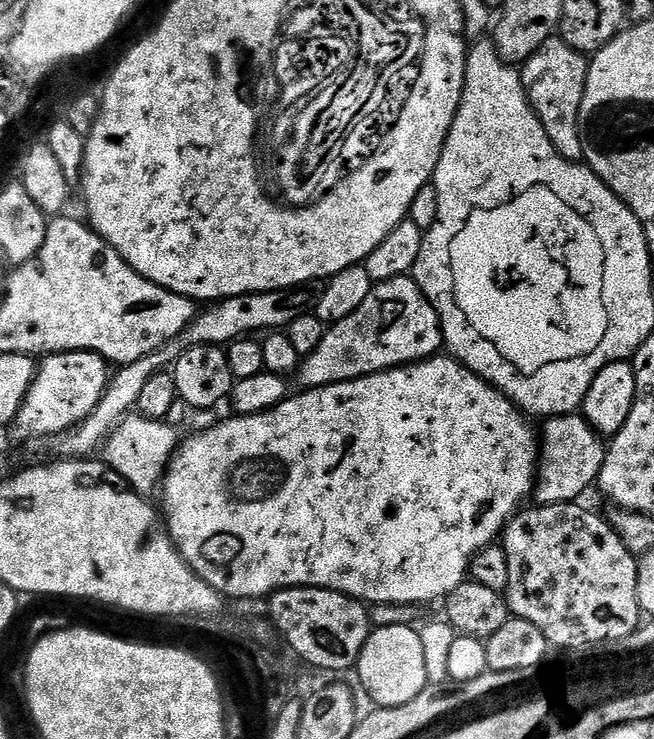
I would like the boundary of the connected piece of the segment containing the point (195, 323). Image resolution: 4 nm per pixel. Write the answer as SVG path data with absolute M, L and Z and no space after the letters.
M296 290L282 292L261 292L256 295L231 296L225 300L209 303L205 310L197 311L196 317L182 330L182 334L166 342L158 350L146 354L146 358L138 358L138 362L130 362L119 369L120 372L111 377L108 387L104 389L104 396L98 406L77 428L69 428L67 432L59 433L55 437L56 456L60 458L88 458L101 451L102 445L108 435L120 425L120 421L135 409L138 394L146 386L149 378L154 374L165 371L169 366L175 365L176 360L186 350L199 344L215 344L227 346L234 340L247 337L255 328L263 330L280 330L289 325L293 319L303 313L306 300L296 300Z

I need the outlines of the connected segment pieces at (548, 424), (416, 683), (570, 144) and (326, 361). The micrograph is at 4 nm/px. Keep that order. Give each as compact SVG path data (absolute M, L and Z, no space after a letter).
M580 414L549 416L543 424L544 429L541 427L538 432L540 454L538 479L534 485L535 503L570 504L579 501L580 495L600 479L606 451L605 441Z
M407 624L373 627L368 640L360 651L358 673L360 684L372 695L373 705L393 708L418 698L424 688L429 687L426 678L426 657L422 655L422 638L415 627Z
M550 38L540 48L539 59L523 65L522 79L524 92L532 103L536 117L542 122L558 154L562 154L567 160L579 161L584 155L584 143L580 137L580 107L588 77L588 60L573 52L574 49L564 39Z
M411 275L390 278L373 283L366 302L346 318L331 325L317 348L303 357L298 369L301 389L320 388L324 384L341 384L344 380L356 380L360 376L372 376L375 372L387 372L389 368L398 368L414 364L437 355L444 344L444 334L440 331L440 316L434 306L424 296L424 291L416 285Z

